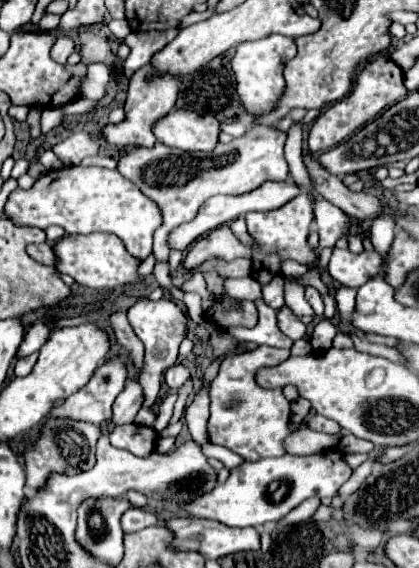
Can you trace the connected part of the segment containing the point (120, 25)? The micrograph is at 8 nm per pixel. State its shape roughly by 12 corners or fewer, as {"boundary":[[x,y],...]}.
{"boundary":[[112,19],[107,27],[115,37],[124,40],[132,32],[126,19]]}

